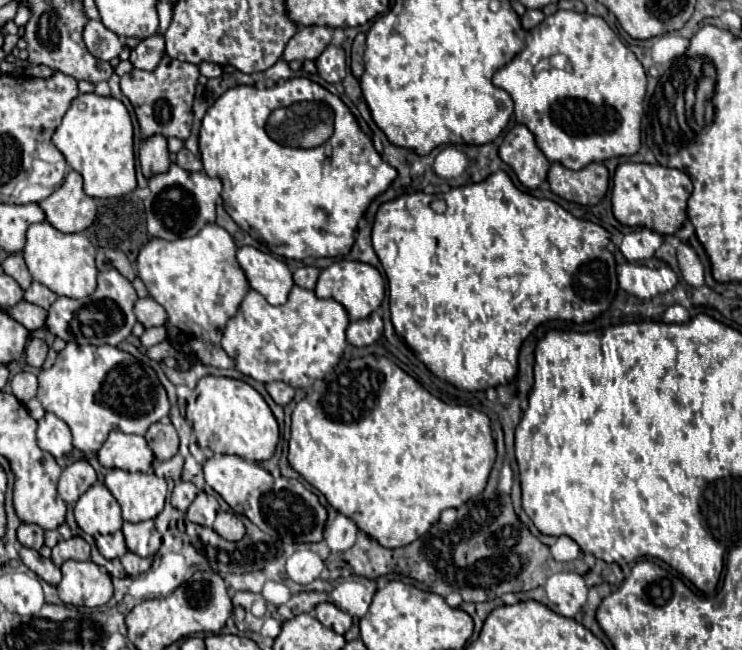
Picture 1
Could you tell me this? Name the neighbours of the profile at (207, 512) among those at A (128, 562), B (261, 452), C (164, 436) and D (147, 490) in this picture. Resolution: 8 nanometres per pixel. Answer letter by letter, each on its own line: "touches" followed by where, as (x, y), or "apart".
A: apart
B: apart
C: apart
D: apart

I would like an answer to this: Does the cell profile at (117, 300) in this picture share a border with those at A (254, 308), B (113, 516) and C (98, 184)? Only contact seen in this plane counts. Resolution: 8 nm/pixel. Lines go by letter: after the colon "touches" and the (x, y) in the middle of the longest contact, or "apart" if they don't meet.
A: apart
B: apart
C: apart

